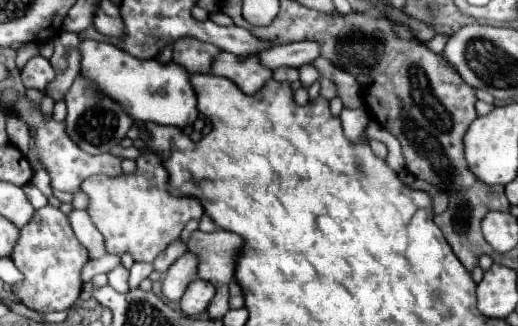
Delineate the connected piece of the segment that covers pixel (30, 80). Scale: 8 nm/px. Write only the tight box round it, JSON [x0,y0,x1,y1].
[22,56,54,92]

